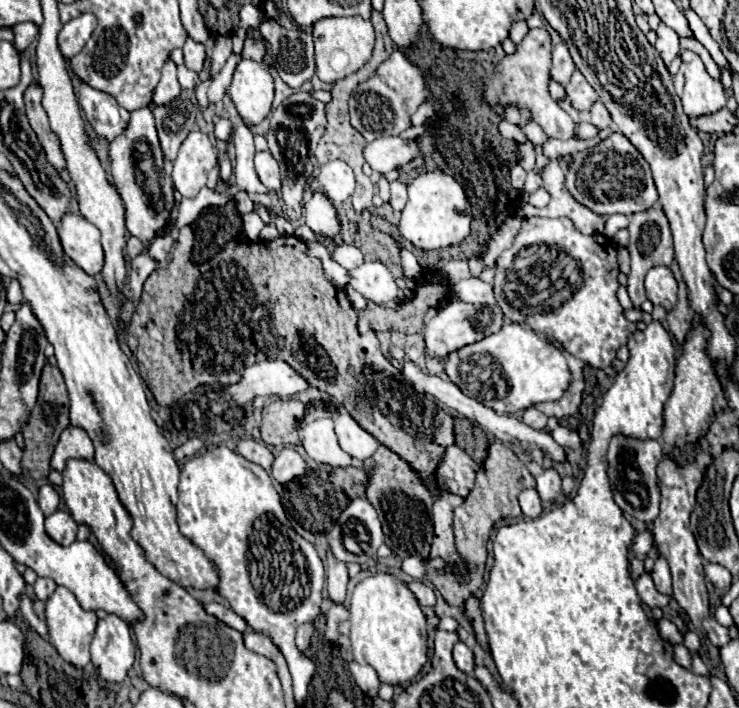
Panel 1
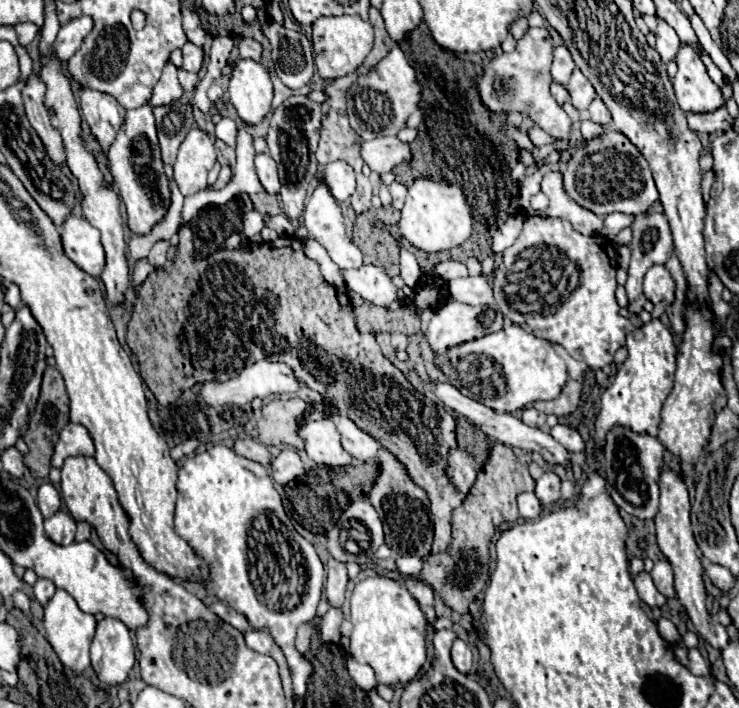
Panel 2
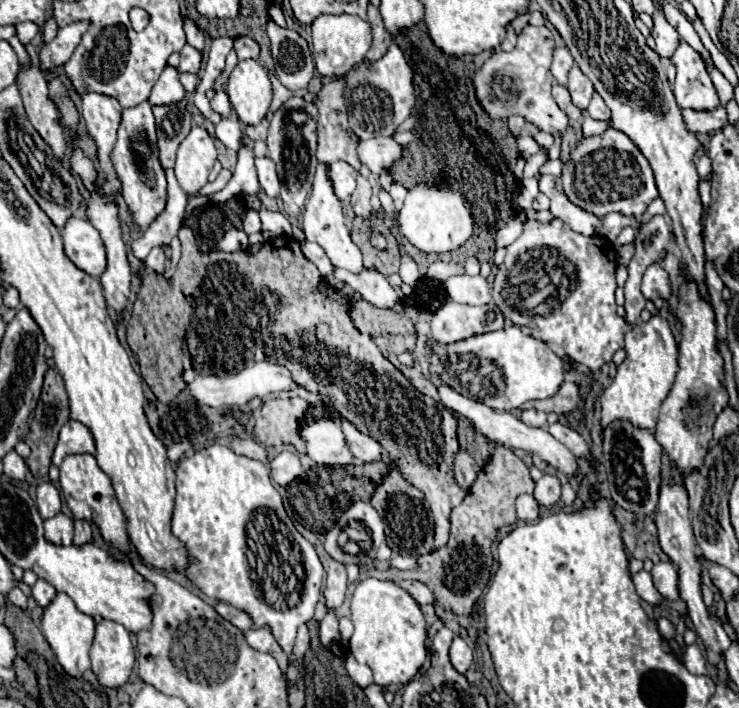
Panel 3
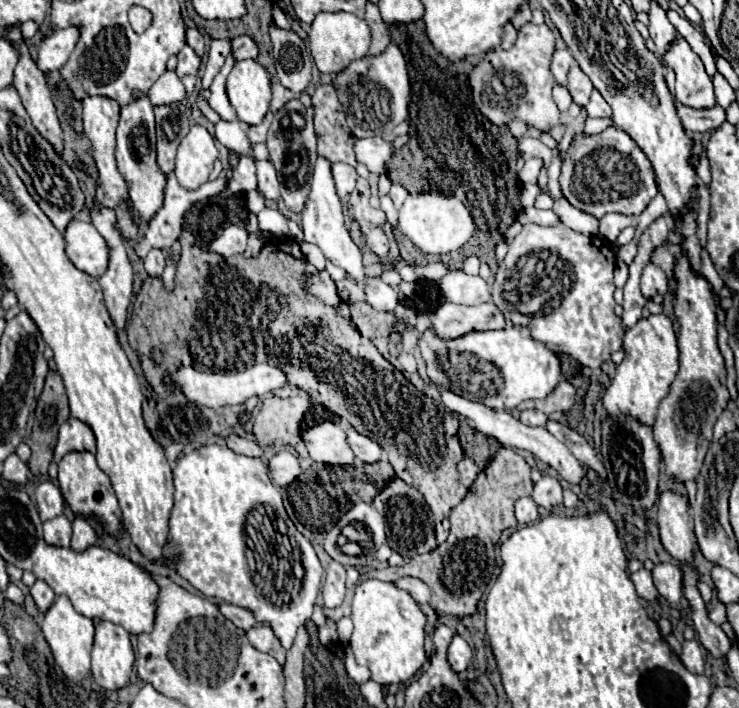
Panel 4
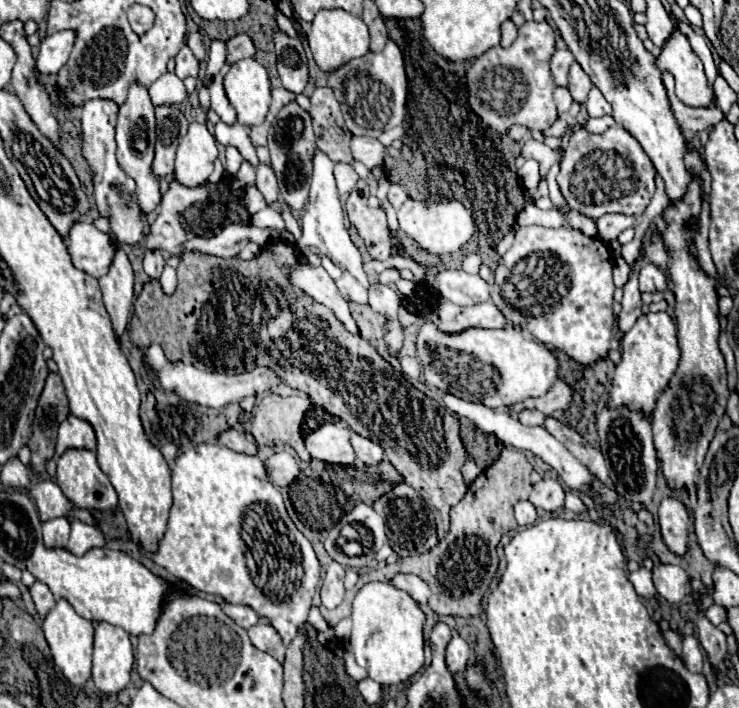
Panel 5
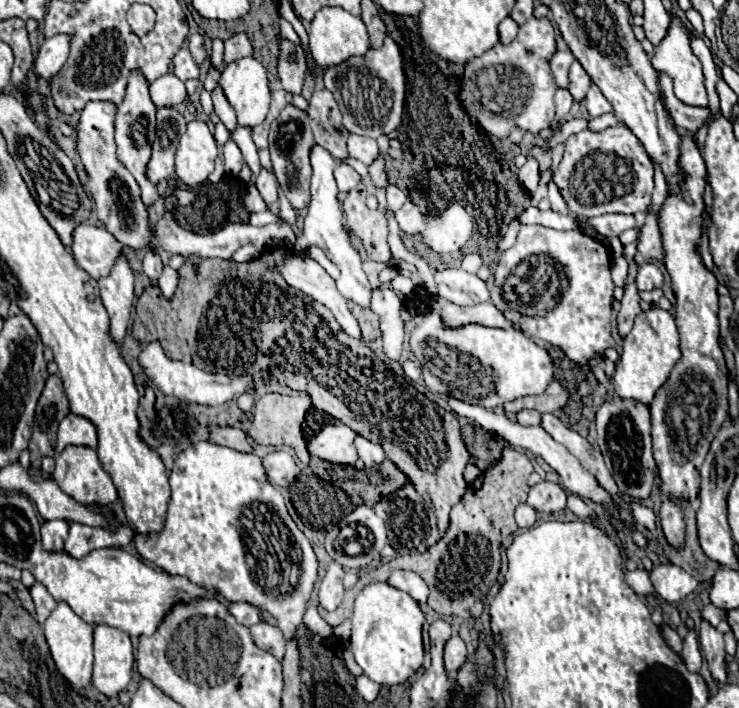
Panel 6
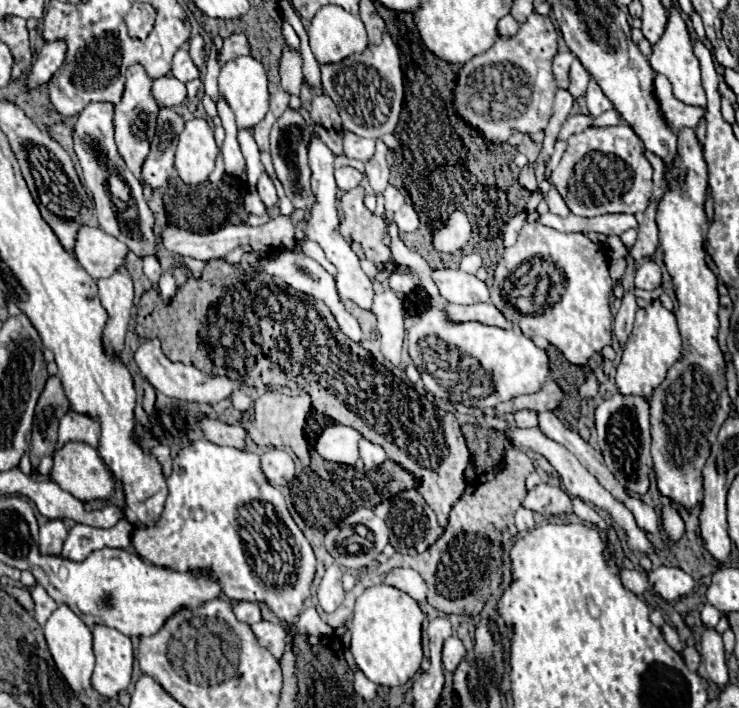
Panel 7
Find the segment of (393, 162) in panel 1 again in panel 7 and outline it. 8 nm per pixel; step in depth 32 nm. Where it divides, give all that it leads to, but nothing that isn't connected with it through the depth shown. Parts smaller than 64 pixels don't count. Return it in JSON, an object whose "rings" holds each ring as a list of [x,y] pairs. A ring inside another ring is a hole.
{"rings":[[[344,132],[344,156],[366,162],[374,154],[374,140],[360,138],[352,132]]]}

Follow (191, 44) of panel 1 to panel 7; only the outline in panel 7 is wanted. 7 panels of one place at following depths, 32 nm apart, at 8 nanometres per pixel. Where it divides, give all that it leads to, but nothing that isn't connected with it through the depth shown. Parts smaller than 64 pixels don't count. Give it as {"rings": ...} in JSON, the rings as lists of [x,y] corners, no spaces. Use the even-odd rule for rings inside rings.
{"rings":[[[184,48],[174,54],[172,74],[174,74],[180,82],[184,82],[184,84],[190,82],[190,80],[194,80],[194,78],[198,78],[198,70],[196,70],[196,66],[192,64],[190,54],[188,54]]]}

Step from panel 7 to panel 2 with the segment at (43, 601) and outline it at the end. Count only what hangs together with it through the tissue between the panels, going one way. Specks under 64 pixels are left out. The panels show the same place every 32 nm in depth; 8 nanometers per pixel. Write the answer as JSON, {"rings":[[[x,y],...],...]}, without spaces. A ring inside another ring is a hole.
{"rings":[[[38,578],[38,582],[34,584],[34,598],[36,598],[42,606],[46,606],[46,602],[54,596],[54,592],[56,592],[56,586],[54,586],[50,580]]]}

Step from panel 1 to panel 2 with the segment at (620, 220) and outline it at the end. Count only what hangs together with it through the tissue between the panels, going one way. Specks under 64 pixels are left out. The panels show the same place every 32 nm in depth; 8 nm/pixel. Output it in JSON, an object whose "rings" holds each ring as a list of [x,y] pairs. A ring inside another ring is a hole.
{"rings":[[[608,214],[608,216],[604,218],[602,234],[604,234],[608,240],[614,240],[616,234],[618,234],[622,228],[630,226],[630,224],[632,224],[632,218],[626,216],[626,214]]]}

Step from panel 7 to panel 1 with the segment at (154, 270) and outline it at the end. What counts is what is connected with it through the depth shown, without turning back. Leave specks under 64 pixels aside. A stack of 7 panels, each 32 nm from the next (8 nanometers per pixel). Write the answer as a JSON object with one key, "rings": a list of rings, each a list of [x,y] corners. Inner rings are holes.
{"rings":[[[162,236],[160,240],[156,240],[156,242],[150,246],[150,252],[148,252],[148,254],[150,254],[150,258],[156,260],[156,262],[166,262],[172,246],[174,246],[172,236]]]}

